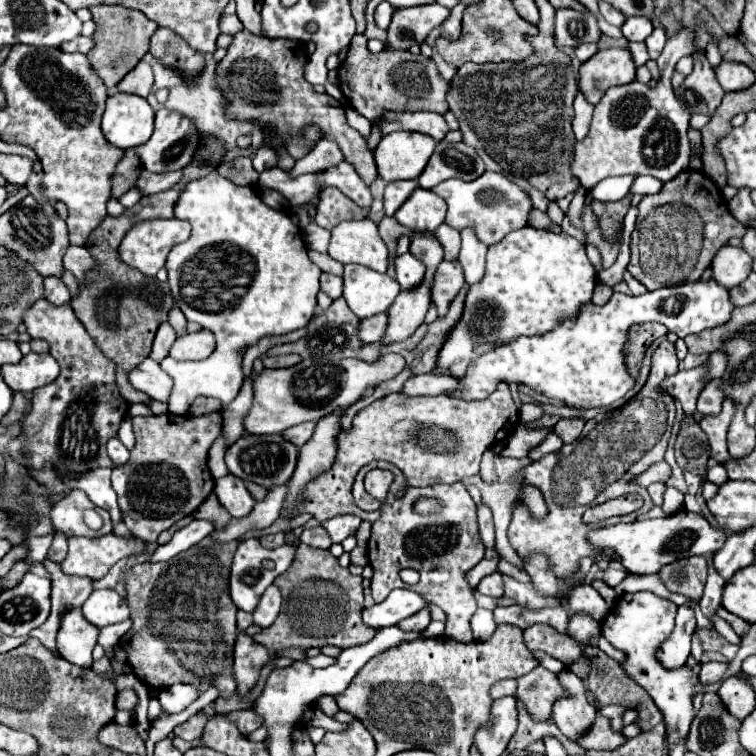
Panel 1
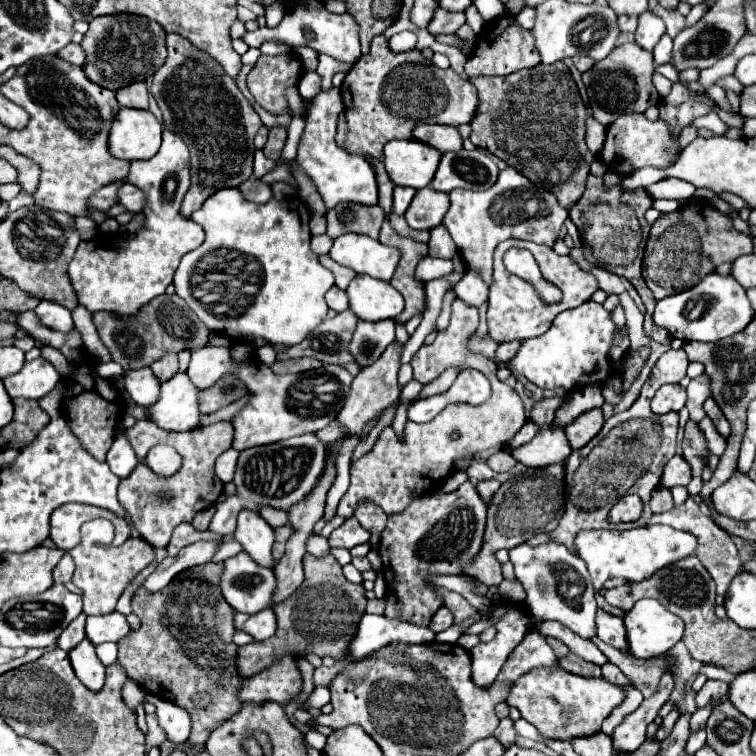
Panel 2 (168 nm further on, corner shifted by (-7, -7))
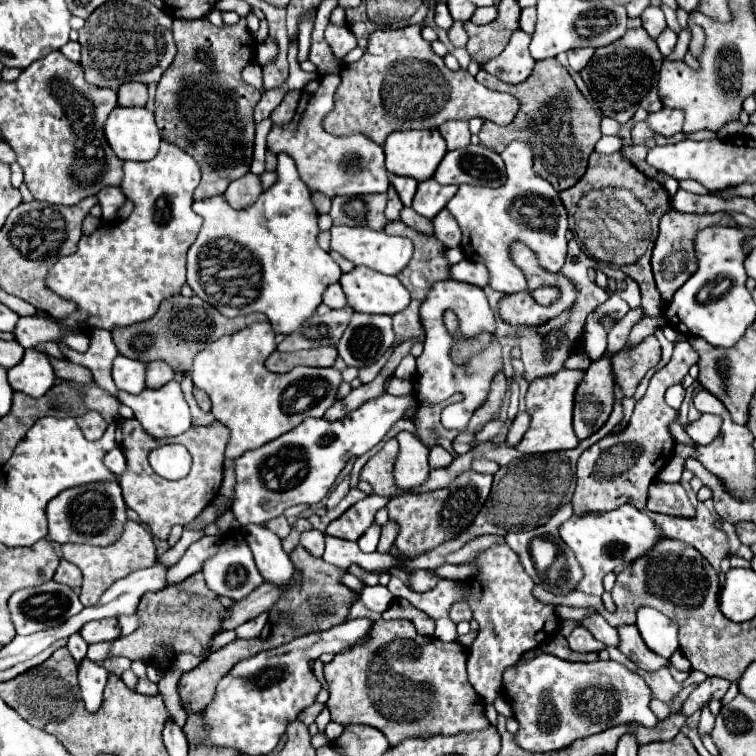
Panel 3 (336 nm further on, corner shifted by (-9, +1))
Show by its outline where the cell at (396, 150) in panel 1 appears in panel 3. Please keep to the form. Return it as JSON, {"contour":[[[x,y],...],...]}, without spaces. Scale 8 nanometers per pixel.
{"contour":[[[437,130],[393,132],[387,136],[383,148],[387,170],[415,178],[417,182],[431,178],[447,152],[445,140]]]}

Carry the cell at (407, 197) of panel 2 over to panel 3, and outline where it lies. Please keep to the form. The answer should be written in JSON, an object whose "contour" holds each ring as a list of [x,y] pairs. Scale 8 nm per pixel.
{"contour":[[[391,176],[391,184],[395,186],[403,206],[411,206],[413,196],[415,196],[415,188],[417,188],[417,180],[405,178],[405,176]]]}

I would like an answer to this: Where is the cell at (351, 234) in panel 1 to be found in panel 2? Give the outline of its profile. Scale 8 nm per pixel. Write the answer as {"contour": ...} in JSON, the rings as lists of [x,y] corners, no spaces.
{"contour":[[[343,234],[335,238],[329,256],[341,266],[377,280],[391,280],[399,262],[399,250],[363,234]]]}

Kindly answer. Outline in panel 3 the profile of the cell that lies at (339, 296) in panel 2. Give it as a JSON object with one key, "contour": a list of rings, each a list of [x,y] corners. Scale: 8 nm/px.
{"contour":[[[331,284],[325,294],[323,294],[323,304],[327,304],[329,308],[343,308],[347,302],[345,302],[345,294],[341,292],[341,286],[339,284]]]}

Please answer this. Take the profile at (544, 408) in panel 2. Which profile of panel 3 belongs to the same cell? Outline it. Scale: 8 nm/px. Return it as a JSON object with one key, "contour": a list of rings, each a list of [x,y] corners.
{"contour":[[[559,370],[551,376],[543,376],[531,382],[525,402],[527,414],[531,416],[531,426],[517,444],[517,450],[525,454],[539,454],[539,452],[555,452],[555,450],[571,450],[579,444],[579,438],[573,432],[571,416],[573,416],[573,398],[577,384],[581,382],[581,370]]]}

